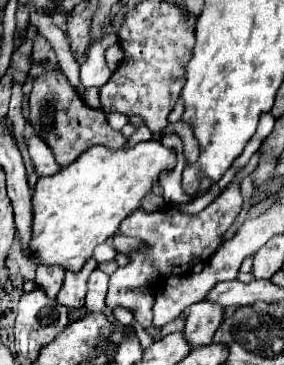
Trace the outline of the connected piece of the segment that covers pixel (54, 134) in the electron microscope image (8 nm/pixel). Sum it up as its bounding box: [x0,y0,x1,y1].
[25,65,127,167]

